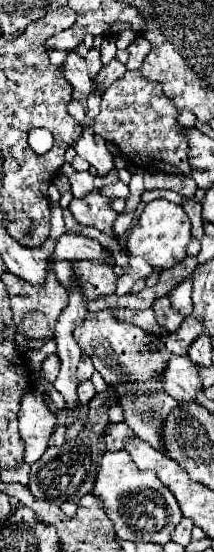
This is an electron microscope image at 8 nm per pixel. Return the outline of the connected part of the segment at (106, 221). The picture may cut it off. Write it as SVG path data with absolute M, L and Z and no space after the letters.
M93 190L81 200L71 200L69 210L73 212L75 220L83 226L93 226L105 234L113 234L113 222L117 220L117 212L111 210L111 198L101 196L99 190Z

